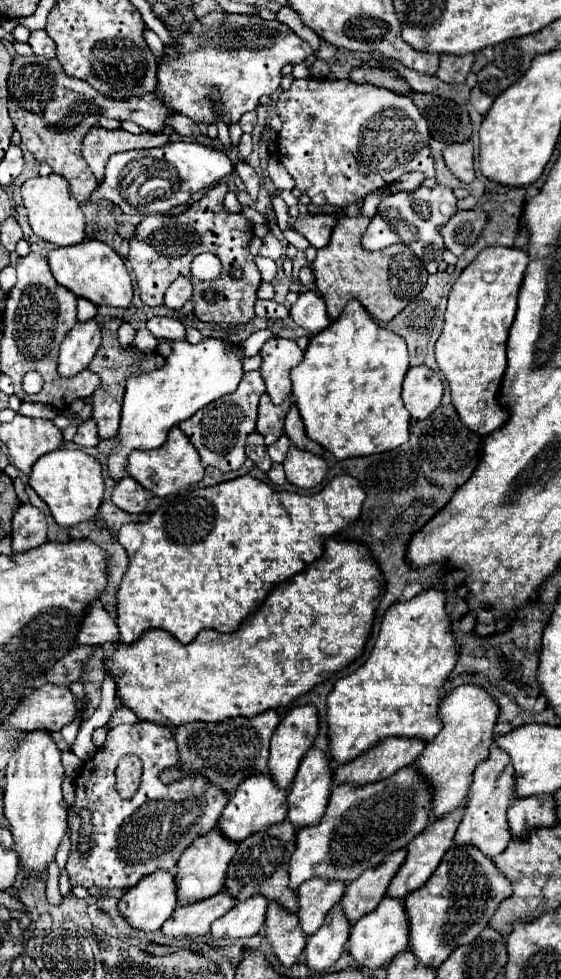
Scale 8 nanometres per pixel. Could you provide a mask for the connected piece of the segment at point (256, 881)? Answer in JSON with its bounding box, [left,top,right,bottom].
[226,820,298,912]

